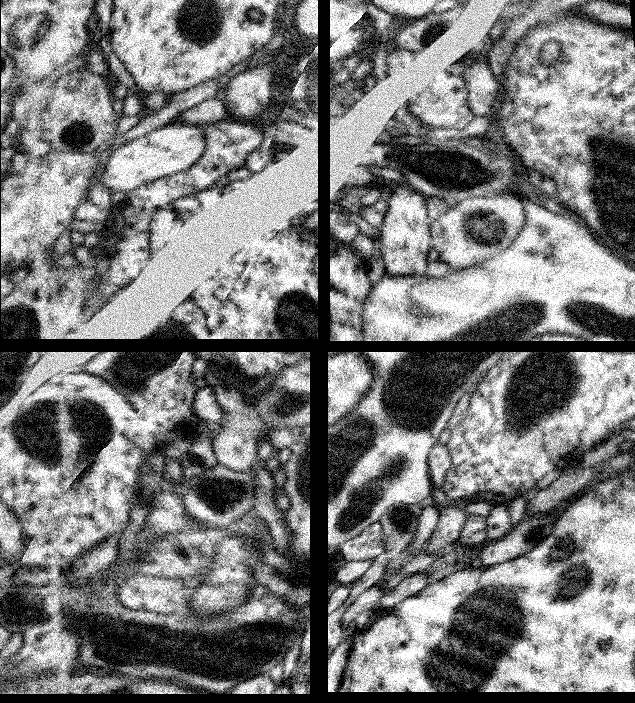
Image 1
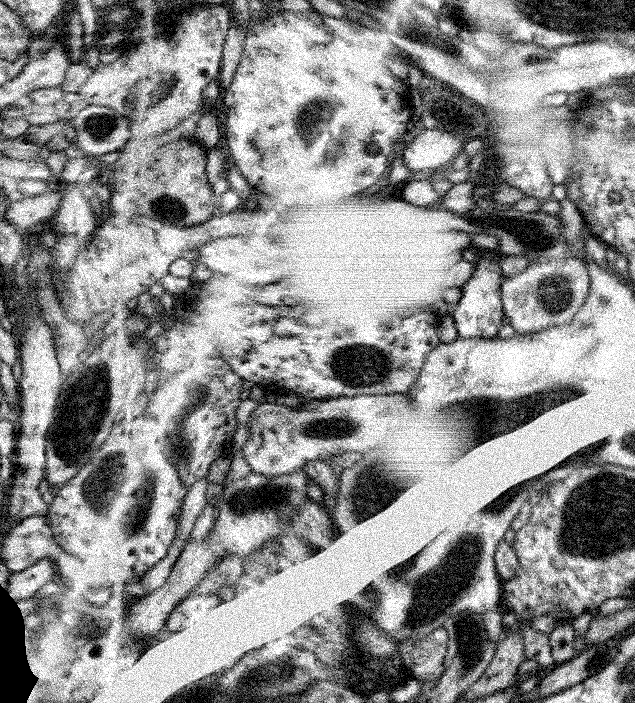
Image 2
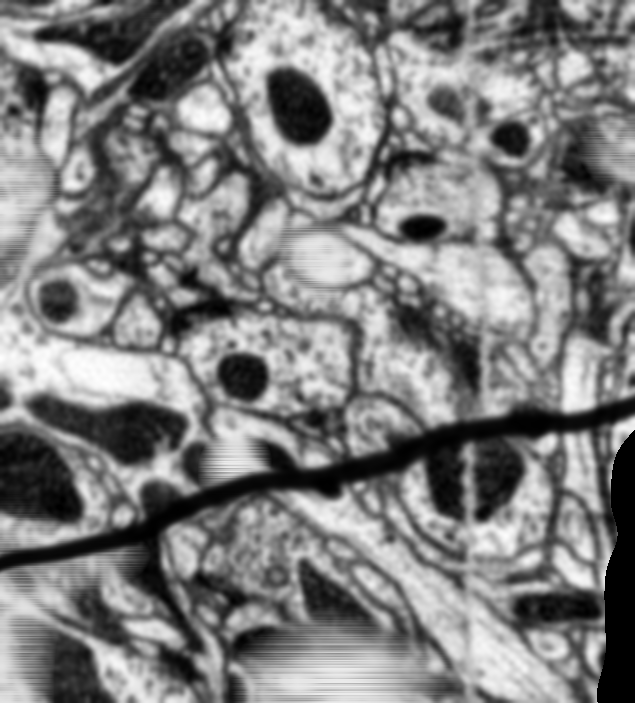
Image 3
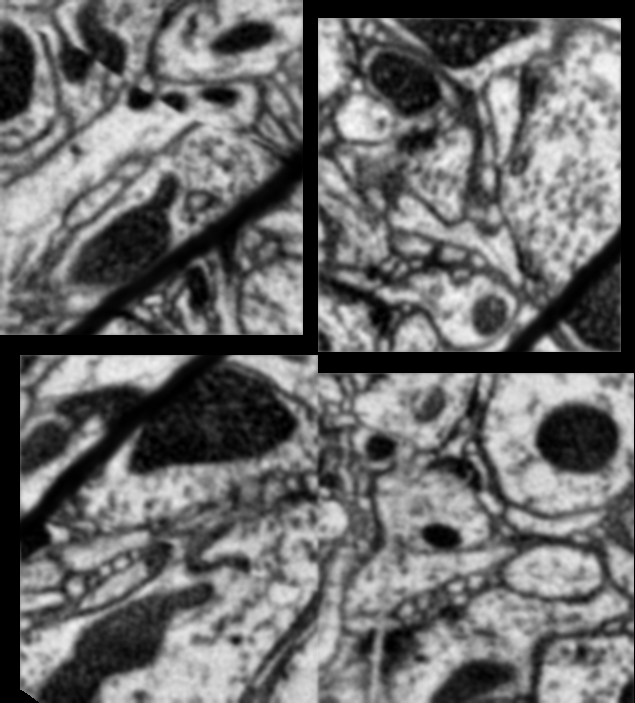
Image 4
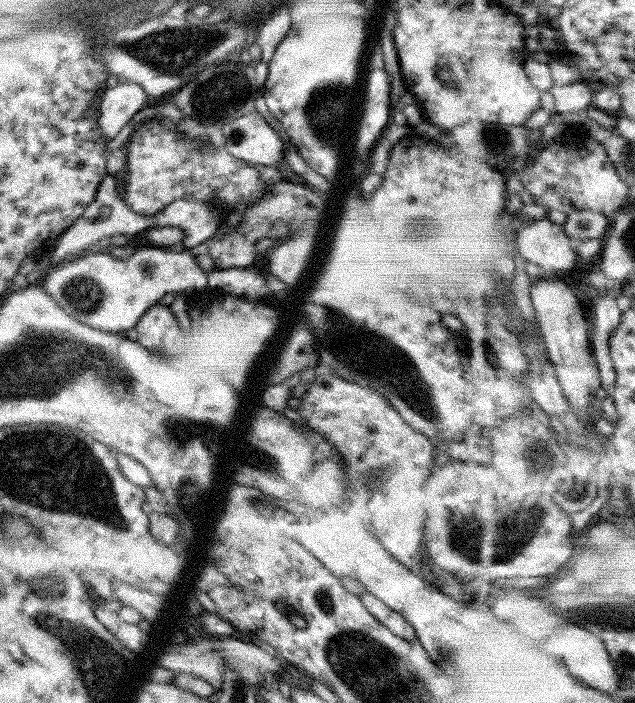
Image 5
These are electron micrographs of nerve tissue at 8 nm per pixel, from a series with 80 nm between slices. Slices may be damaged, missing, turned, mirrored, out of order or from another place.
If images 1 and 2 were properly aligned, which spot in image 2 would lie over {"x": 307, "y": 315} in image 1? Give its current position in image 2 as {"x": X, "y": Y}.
{"x": 374, "y": 363}

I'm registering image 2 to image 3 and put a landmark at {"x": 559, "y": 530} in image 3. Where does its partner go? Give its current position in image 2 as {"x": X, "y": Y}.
{"x": 45, "y": 546}

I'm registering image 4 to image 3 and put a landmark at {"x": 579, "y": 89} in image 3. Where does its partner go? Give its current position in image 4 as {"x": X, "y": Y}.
{"x": 319, "y": 396}

